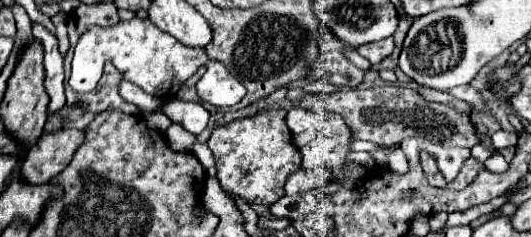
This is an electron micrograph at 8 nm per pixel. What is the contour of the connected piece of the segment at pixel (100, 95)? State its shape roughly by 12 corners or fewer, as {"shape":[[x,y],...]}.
{"shape":[[107,61],[95,91],[79,95],[65,85],[67,105],[85,111],[117,109],[139,115],[141,109],[119,95],[123,75]]}

